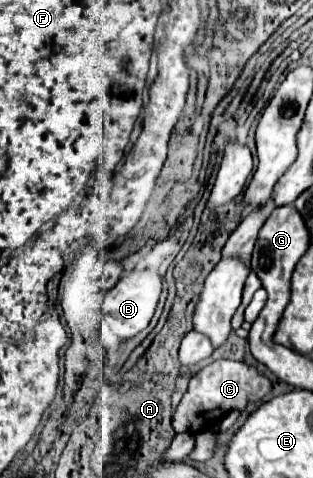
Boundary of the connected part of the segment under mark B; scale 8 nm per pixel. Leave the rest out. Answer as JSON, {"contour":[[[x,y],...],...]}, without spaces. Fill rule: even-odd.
{"contour":[[[130,271],[128,275],[124,275],[104,297],[104,305],[102,305],[102,313],[106,323],[110,325],[110,329],[120,337],[120,339],[130,339],[136,333],[140,333],[142,329],[148,327],[158,297],[160,297],[160,275],[156,271]]]}

